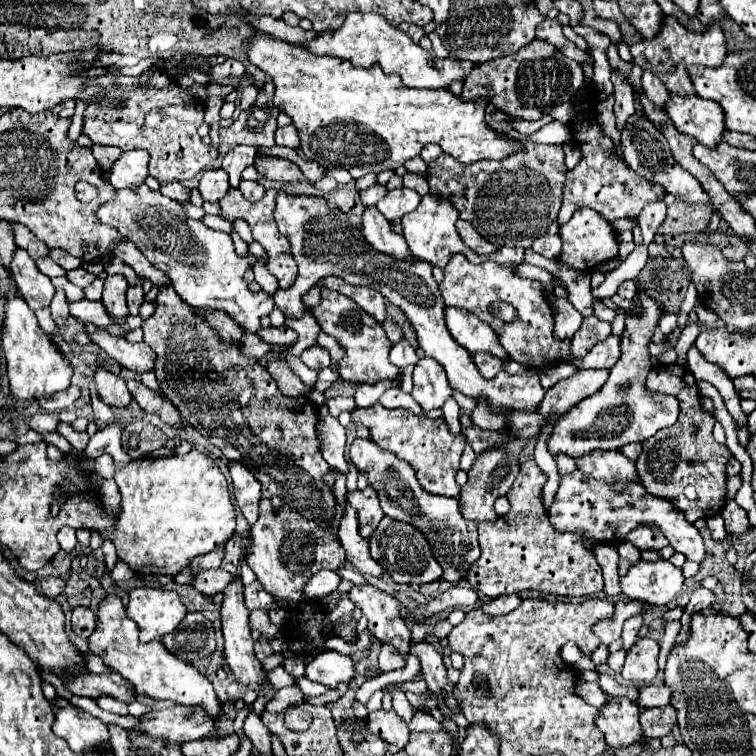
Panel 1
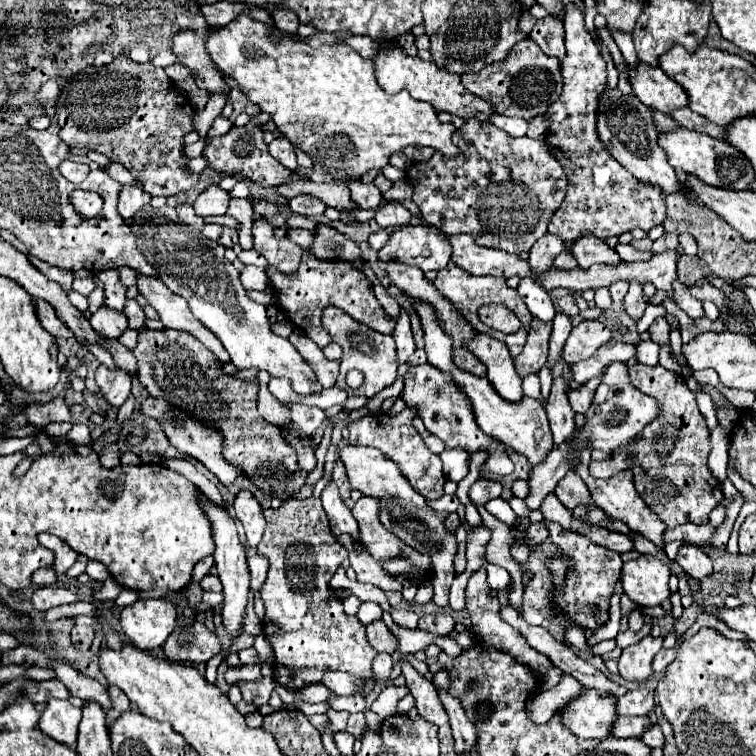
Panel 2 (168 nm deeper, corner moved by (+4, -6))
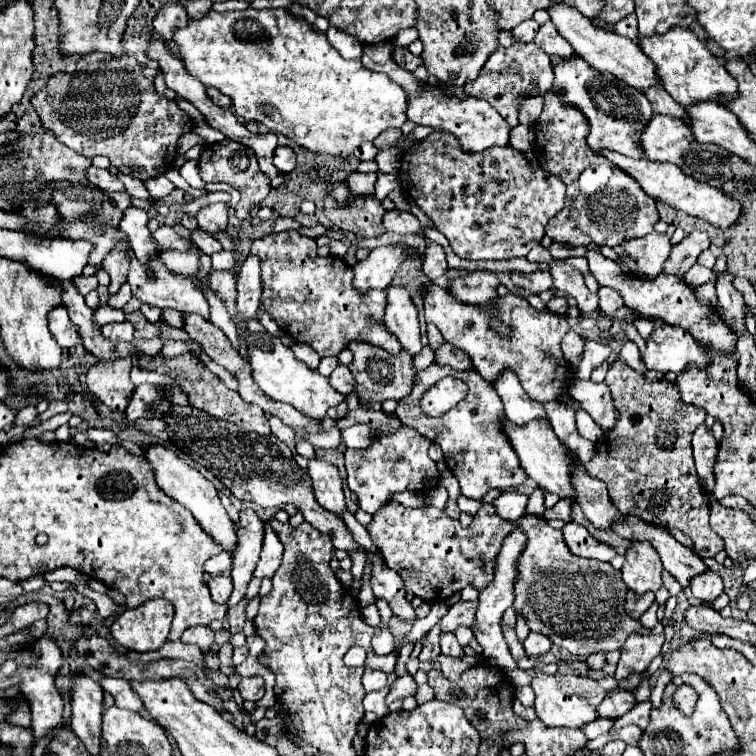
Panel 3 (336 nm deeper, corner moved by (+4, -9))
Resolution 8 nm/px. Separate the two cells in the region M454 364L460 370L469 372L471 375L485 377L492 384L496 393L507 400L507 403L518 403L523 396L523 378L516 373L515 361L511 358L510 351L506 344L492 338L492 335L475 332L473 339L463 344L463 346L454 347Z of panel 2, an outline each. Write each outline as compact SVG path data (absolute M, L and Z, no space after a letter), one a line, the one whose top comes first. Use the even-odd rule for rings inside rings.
M475 332L473 339L463 344L468 351L486 366L487 380L496 393L507 403L518 403L523 396L523 378L516 373L515 361L506 344L492 338L492 335Z
M463 346L454 347L453 361L464 372L469 372L471 375L479 377L486 376L486 366L474 356L473 352L468 351Z

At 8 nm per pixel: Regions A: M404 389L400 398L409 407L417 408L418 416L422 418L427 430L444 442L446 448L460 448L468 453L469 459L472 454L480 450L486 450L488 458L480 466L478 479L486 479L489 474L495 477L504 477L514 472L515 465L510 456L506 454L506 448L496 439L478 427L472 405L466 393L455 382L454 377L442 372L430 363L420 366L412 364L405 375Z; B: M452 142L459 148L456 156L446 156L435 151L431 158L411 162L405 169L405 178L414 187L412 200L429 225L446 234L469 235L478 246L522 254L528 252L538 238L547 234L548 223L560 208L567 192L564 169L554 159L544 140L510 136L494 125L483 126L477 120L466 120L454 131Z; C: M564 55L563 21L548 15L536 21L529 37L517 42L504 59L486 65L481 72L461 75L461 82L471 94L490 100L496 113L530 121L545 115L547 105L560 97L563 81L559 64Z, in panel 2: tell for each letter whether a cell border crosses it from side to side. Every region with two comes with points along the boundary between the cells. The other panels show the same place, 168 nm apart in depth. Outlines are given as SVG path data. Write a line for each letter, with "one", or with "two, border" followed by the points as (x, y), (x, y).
A: one
B: one
C: two, border (528, 37), (545, 53), (559, 60)

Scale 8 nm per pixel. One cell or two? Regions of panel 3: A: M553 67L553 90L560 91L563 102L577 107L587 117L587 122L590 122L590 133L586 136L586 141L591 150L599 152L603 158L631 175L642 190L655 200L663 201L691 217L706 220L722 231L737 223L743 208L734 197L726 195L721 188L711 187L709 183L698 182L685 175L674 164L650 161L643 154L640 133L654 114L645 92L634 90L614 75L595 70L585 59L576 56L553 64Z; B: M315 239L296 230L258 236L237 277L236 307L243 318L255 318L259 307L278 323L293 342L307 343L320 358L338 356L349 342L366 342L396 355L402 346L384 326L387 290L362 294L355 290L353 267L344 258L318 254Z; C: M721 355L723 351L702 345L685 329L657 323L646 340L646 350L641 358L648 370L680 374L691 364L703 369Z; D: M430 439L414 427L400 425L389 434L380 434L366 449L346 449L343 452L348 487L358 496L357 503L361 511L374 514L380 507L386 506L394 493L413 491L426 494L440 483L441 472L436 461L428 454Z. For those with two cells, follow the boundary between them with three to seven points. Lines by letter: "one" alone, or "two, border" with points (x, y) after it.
A: two, border (600, 153), (604, 149), (614, 150), (626, 156), (645, 158)
B: two, border (249, 253), (253, 253), (260, 261), (261, 306)
C: one
D: one

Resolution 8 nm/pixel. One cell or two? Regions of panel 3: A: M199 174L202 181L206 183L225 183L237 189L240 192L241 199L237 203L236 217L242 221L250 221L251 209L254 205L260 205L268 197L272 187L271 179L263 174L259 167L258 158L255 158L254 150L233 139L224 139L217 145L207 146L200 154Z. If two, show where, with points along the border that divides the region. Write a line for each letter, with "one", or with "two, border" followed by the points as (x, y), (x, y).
A: one

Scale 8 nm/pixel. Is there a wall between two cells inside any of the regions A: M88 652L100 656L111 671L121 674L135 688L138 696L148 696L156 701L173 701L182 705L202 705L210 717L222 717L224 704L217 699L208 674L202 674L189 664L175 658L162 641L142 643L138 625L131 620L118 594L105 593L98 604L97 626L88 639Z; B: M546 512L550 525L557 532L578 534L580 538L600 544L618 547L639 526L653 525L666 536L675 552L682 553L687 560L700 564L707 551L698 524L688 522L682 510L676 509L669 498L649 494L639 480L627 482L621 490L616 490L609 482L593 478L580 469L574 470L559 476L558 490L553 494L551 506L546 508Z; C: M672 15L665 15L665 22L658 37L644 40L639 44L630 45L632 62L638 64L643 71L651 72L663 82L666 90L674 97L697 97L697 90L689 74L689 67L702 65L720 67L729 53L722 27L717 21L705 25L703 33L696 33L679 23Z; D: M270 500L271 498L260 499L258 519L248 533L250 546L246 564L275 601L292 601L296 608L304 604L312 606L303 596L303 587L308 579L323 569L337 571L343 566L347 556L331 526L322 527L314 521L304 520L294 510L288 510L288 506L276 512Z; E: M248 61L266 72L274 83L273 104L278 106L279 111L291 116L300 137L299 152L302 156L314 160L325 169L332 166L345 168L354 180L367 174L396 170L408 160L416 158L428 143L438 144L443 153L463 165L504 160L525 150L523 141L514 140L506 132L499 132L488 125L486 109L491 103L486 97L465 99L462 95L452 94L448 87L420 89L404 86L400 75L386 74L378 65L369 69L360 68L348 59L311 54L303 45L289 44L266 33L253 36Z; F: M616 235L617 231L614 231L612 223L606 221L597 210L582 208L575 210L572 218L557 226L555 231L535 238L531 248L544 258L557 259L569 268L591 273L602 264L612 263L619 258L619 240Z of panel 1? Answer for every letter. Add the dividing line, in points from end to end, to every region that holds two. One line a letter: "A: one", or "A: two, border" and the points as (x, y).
A: one
B: one
C: one
D: one
E: one
F: two, border (555, 231), (561, 240), (561, 247), (557, 258)

